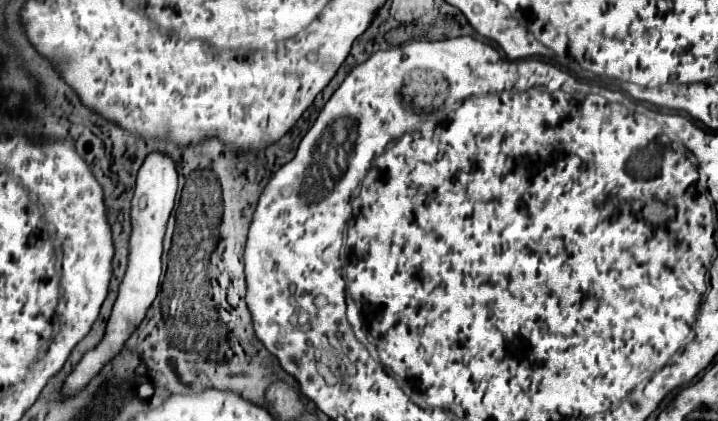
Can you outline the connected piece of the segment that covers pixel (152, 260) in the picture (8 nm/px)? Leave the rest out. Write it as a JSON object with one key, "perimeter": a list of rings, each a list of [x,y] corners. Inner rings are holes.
{"perimeter":[[[162,151],[148,153],[148,157],[144,159],[144,163],[142,163],[142,167],[138,171],[136,191],[134,191],[134,199],[132,199],[132,237],[130,237],[128,269],[126,269],[124,281],[120,285],[120,293],[118,293],[118,299],[114,303],[108,327],[106,327],[106,335],[104,335],[102,343],[96,349],[88,351],[82,357],[82,361],[76,365],[76,369],[66,377],[64,393],[80,391],[92,379],[92,375],[96,375],[104,367],[104,363],[110,361],[120,351],[124,341],[140,325],[140,321],[144,319],[148,307],[152,305],[152,301],[154,301],[154,297],[158,293],[158,285],[160,285],[162,237],[164,237],[168,215],[170,215],[172,207],[174,207],[176,189],[178,189],[176,161],[168,153],[162,153]]]}

